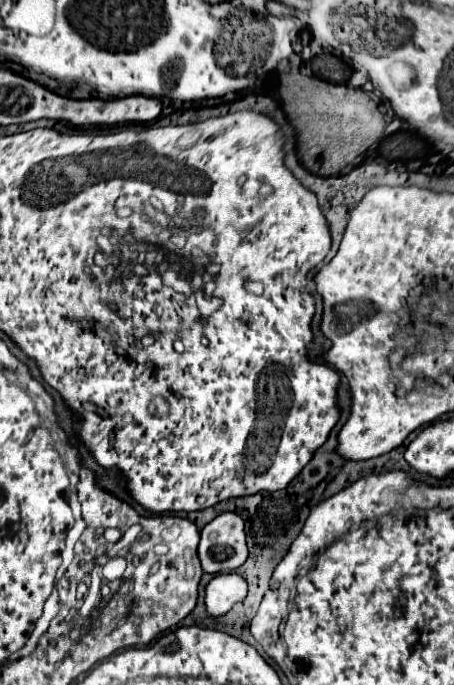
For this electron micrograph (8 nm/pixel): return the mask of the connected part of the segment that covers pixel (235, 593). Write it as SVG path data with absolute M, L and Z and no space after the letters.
M237 573L217 575L205 589L207 611L215 617L225 615L235 603L247 597L247 581Z

